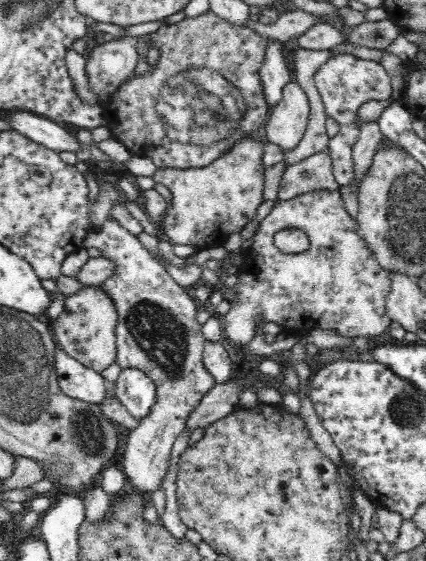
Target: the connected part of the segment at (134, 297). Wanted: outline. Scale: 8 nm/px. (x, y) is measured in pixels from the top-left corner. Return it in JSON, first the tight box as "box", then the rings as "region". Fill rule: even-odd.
{"box":[83,215,216,499],"region":[[[112,215],[97,230],[87,231],[83,247],[86,249],[96,247],[101,251],[102,256],[112,259],[112,265],[116,266],[112,277],[108,277],[101,285],[114,302],[118,312],[115,327],[116,363],[121,369],[130,367],[143,371],[156,384],[156,401],[154,401],[150,413],[141,419],[138,427],[130,431],[126,441],[124,461],[121,463],[124,466],[122,471],[127,475],[133,489],[151,499],[150,493],[154,493],[158,487],[162,487],[162,481],[168,473],[172,444],[176,441],[176,437],[184,431],[186,421],[193,409],[198,407],[200,399],[216,384],[216,380],[202,363],[205,339],[202,334],[202,326],[196,320],[199,303],[195,300],[192,291],[176,283],[157,258],[142,246],[134,234],[126,228],[121,228]]]}

